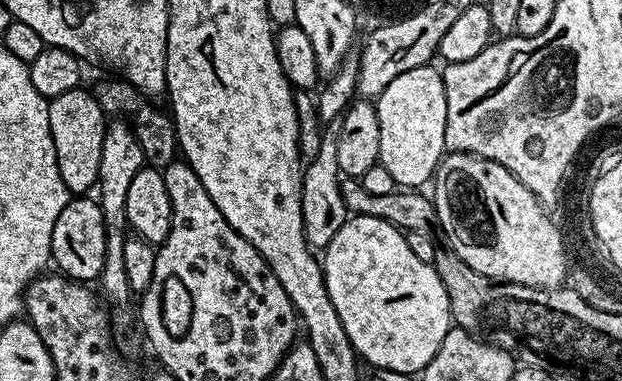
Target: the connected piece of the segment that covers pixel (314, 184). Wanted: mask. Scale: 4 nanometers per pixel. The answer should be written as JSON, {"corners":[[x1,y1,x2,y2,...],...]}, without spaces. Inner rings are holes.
{"corners":[[337,117,324,123,321,131,321,147,317,158,307,164,302,171,301,180,301,211,303,212,303,232,314,252,324,252,335,240,335,232,343,228,343,224,351,216,347,204,340,194,340,170,338,168,338,150,340,131,343,128,343,117]]}

